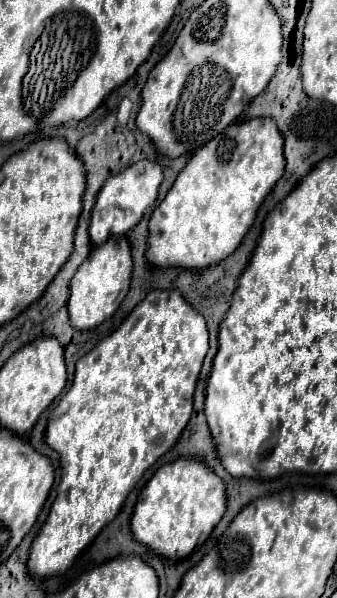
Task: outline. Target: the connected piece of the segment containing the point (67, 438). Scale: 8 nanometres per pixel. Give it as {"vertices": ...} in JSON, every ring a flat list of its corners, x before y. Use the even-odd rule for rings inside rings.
{"vertices":[[164,289,148,293,112,335,76,363,74,383,50,413,44,433,44,441,60,455,62,479,48,519,30,547,30,575,54,577,66,573,78,553,118,515,146,469,174,447,192,415,192,395,206,351,208,329,204,317,184,301,180,291]]}

